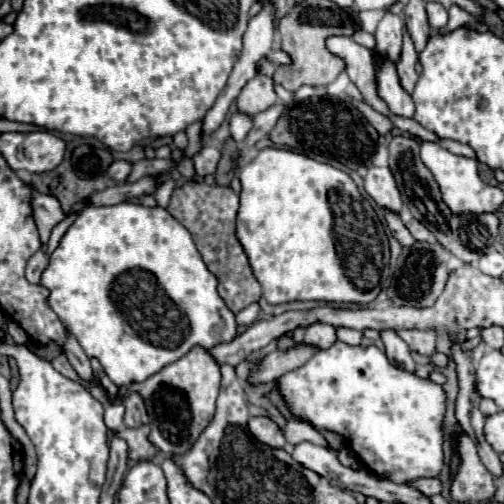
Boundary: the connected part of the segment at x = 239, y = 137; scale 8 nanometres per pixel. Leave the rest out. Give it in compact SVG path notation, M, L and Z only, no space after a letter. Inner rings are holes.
M234 114L230 120L230 134L236 142L242 142L244 136L248 134L248 130L252 128L252 120L244 114Z

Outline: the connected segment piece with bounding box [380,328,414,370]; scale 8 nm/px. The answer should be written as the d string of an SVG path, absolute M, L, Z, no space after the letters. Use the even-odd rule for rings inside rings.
M386 328L380 332L380 338L386 346L386 356L390 356L390 360L394 364L398 364L400 368L406 368L406 370L414 370L414 360L412 360L412 352L408 348L408 344L398 336L396 330L392 328Z

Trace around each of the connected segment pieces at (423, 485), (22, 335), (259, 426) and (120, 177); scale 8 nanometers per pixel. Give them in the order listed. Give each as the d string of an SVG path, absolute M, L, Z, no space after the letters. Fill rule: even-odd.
M434 478L434 480L418 480L418 484L410 484L410 486L418 488L426 496L434 496L434 494L442 492L442 482L438 478Z
M10 322L10 324L8 324L8 334L12 336L12 340L14 340L16 344L26 344L26 342L28 342L28 334L26 334L16 322Z
M250 418L248 430L252 432L252 436L258 442L268 444L272 448L284 448L284 444L286 444L282 430L270 418Z
M116 160L116 162L112 162L110 168L108 168L108 174L110 174L116 182L124 182L130 172L132 172L132 164L126 162L126 160Z

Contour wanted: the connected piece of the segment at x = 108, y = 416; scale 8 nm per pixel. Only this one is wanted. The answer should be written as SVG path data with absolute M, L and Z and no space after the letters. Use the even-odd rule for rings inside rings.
M122 404L108 406L106 414L104 414L104 420L106 420L106 426L110 430L120 430L124 426L124 406Z

